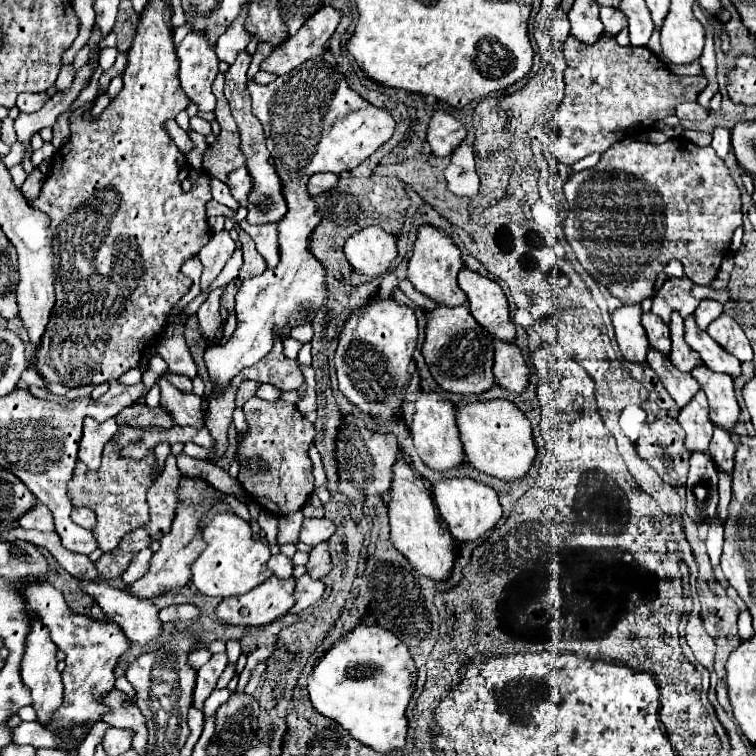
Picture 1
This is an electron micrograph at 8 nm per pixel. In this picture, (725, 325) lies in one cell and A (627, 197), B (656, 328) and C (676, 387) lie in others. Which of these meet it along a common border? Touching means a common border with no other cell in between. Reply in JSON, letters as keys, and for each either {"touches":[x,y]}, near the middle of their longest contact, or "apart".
{"A":"apart","B":"apart","C":"apart"}

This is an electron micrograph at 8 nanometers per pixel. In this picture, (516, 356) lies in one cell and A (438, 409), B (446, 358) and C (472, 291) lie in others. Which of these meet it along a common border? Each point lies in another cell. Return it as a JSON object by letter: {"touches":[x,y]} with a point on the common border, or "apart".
{"A":"apart","B":{"touches":[493,361]},"C":{"touches":[503,340]}}

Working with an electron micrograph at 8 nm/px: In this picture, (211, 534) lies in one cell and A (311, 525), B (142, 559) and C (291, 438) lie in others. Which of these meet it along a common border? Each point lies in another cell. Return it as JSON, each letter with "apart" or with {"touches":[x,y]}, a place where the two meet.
{"A":"apart","B":"apart","C":"apart"}

